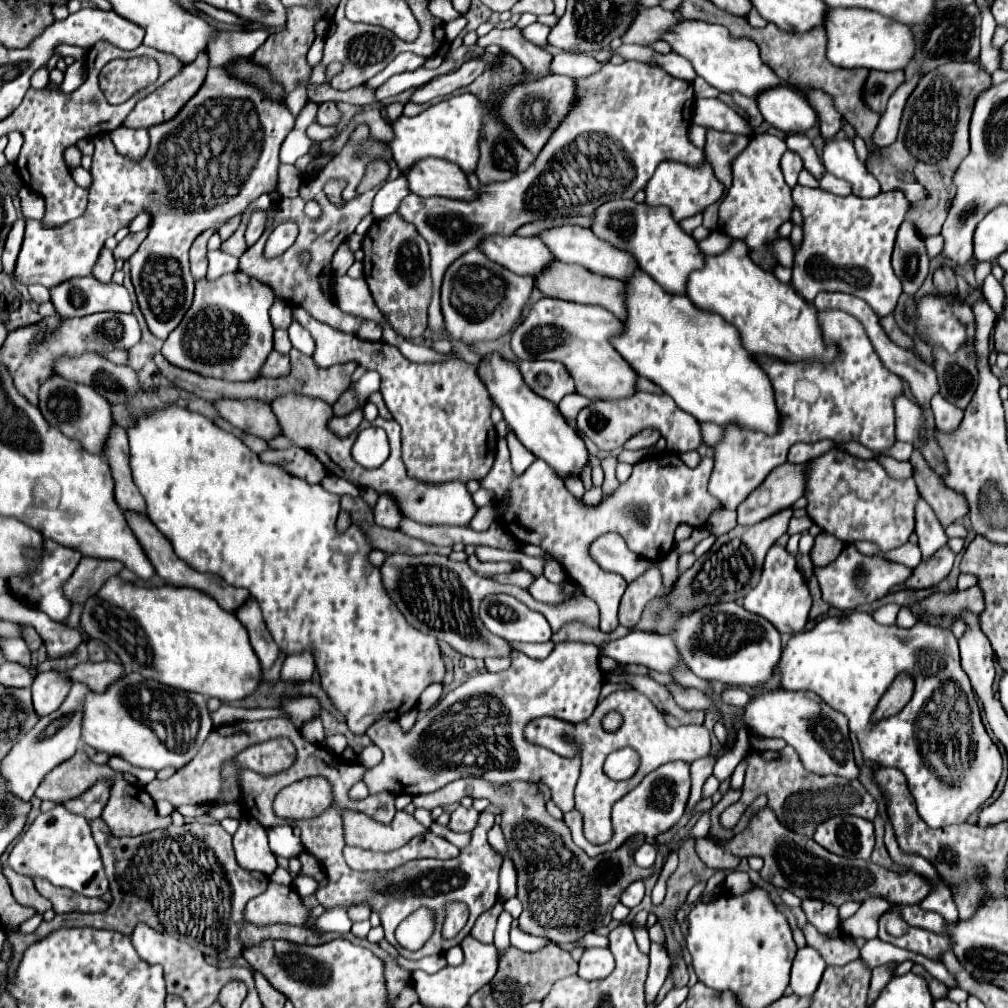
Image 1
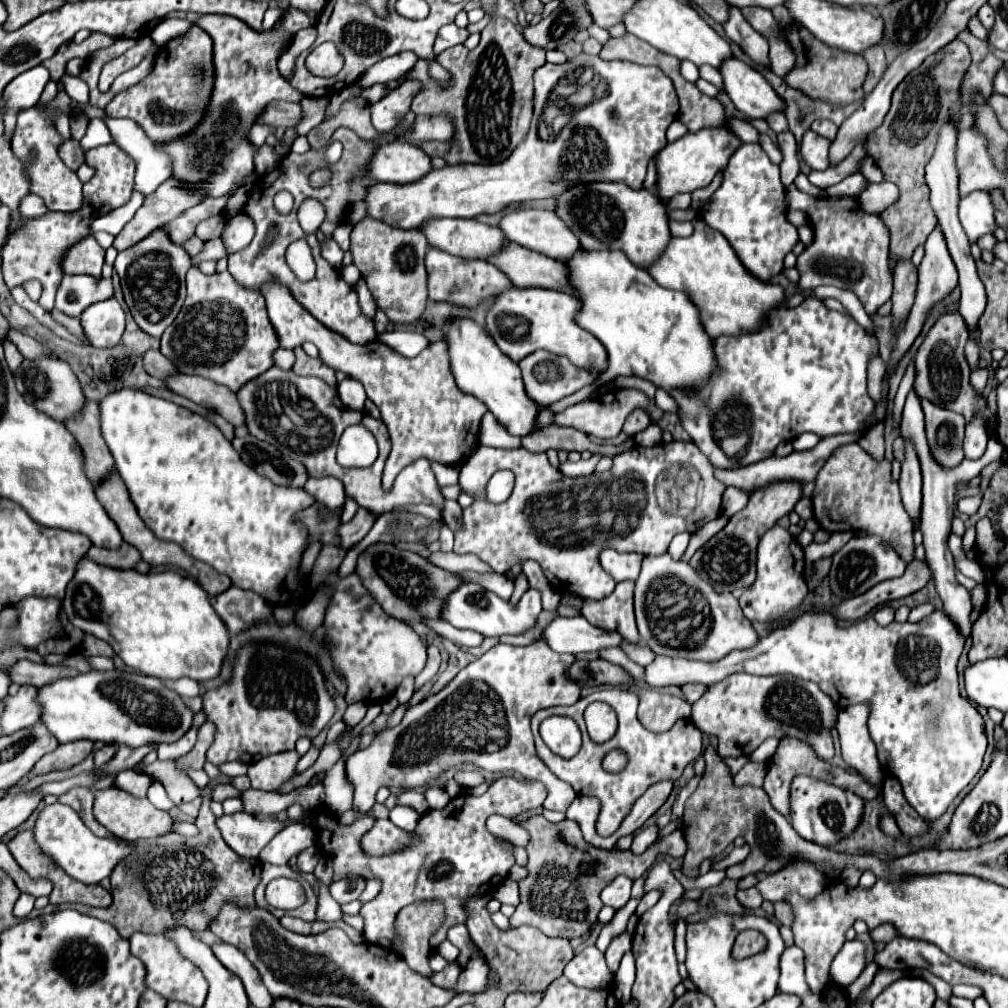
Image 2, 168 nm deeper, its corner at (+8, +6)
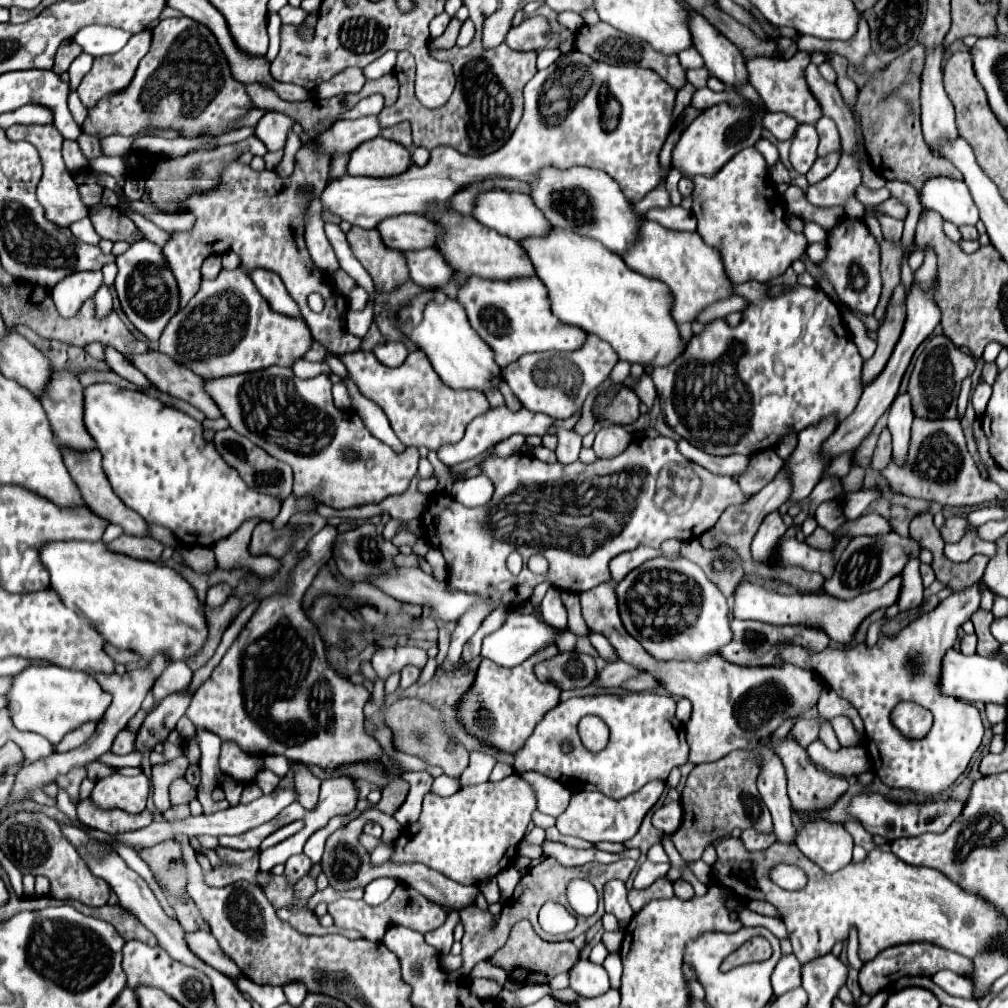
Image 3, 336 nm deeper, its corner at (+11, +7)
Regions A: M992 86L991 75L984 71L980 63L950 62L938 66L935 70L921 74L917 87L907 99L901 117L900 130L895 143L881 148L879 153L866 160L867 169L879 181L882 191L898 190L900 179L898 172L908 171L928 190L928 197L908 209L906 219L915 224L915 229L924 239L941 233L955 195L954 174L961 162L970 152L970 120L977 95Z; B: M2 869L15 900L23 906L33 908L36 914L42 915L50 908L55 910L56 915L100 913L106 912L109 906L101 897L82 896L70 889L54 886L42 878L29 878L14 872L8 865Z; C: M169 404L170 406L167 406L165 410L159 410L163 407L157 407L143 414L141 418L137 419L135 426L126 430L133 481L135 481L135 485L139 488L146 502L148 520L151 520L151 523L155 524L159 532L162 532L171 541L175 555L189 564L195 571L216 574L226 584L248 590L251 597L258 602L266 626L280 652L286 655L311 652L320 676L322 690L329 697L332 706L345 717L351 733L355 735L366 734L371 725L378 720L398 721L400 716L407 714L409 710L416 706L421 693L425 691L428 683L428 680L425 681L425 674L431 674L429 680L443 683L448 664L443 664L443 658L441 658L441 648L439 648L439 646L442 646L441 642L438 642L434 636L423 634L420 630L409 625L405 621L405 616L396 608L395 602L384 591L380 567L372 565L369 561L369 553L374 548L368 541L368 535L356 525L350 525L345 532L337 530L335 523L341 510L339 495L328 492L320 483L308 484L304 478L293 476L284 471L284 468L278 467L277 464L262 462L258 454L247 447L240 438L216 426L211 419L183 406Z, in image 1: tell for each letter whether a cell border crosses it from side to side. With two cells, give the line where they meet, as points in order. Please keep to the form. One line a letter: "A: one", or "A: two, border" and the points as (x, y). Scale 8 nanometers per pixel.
A: one
B: two, border (34, 879), (34, 887), (52, 907)
C: one

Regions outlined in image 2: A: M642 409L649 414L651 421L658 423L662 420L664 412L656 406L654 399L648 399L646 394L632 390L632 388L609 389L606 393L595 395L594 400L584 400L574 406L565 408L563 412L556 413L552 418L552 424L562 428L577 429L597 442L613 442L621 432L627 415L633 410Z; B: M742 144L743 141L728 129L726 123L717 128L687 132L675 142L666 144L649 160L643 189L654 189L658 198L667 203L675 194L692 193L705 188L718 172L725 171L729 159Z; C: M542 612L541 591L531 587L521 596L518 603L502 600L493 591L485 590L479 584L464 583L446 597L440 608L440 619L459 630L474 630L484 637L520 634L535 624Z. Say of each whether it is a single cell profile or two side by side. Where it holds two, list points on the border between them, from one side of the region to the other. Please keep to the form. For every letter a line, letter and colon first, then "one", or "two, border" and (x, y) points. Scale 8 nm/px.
A: one
B: two, border (655, 155), (657, 178), (654, 188)
C: one

